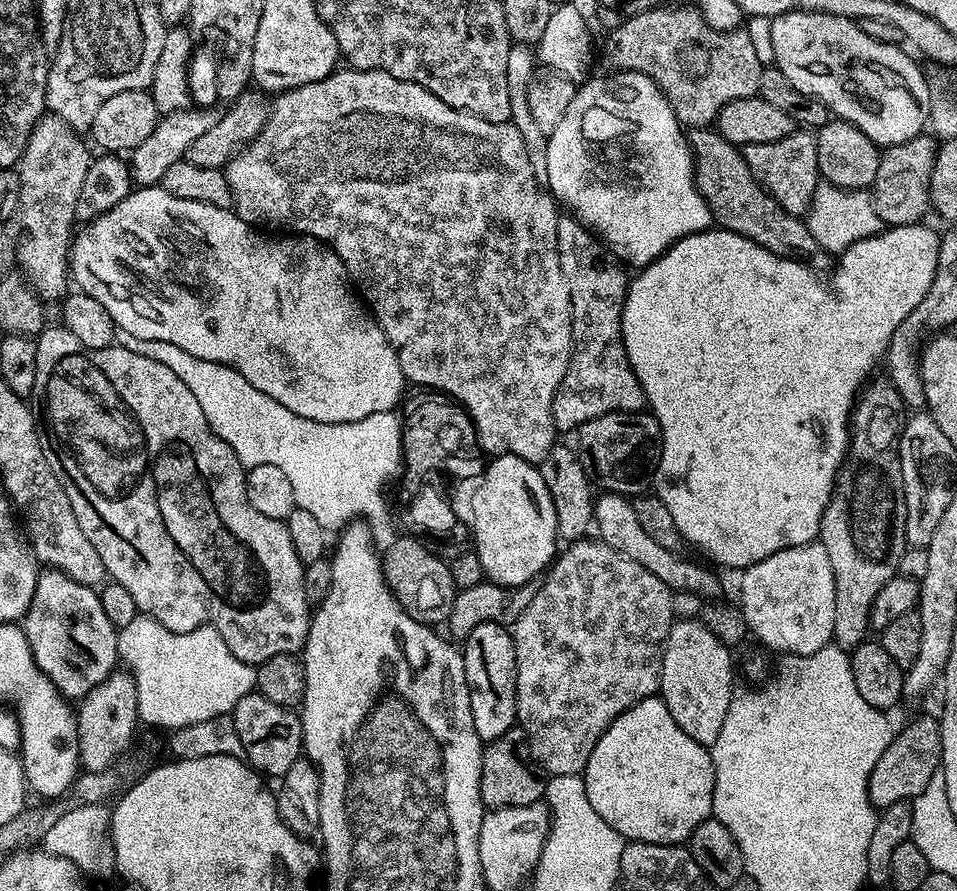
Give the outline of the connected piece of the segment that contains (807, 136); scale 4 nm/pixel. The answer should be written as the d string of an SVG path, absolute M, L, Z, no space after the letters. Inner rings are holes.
M797 130L786 138L778 138L778 142L745 144L742 155L757 180L776 199L778 206L782 206L782 210L798 217L803 217L807 213L812 204L814 190L822 180L818 170L816 137L811 131Z

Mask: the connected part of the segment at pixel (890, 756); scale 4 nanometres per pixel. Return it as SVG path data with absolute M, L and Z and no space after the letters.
M935 715L920 716L910 721L901 732L899 729L886 750L882 750L882 758L878 758L868 779L868 800L873 808L883 810L891 804L911 802L922 795L934 772L941 769L941 750L940 722Z

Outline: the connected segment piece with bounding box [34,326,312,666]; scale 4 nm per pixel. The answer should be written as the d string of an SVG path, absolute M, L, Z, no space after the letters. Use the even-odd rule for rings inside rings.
M62 326L45 327L39 336L35 337L38 350L38 378L36 379L35 399L40 399L38 412L42 417L40 441L42 454L46 454L46 462L50 462L50 470L54 470L54 478L62 482L62 490L66 490L66 498L70 498L70 506L74 510L74 518L78 518L78 526L82 526L82 534L98 550L98 558L102 558L105 573L115 583L126 586L126 590L134 598L137 609L143 615L154 618L166 630L171 632L189 632L199 628L213 628L222 634L222 642L230 646L234 658L242 662L259 666L274 654L296 654L303 649L308 641L308 626L312 623L312 612L304 589L304 569L306 565L300 561L294 550L294 542L290 542L290 530L287 523L274 518L266 518L259 510L250 506L250 498L246 498L246 469L240 464L238 454L221 438L206 422L206 414L202 414L202 406L198 406L198 398L190 394L186 382L170 370L162 362L154 362L154 358L146 358L146 354L134 354L134 350L126 350L119 346L110 348L87 348ZM180 492L182 500L186 500L188 510L196 502L202 504L202 536L210 538L210 546L218 546L222 550L222 598L214 598L204 584L180 584ZM228 546L234 546L234 552L228 552Z

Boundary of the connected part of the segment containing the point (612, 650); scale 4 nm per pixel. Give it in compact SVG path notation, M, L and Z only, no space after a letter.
M599 538L574 540L565 548L568 549L565 552L563 549L559 553L554 566L547 569L543 577L544 585L541 583L537 587L530 606L522 610L522 614L510 628L516 651L516 718L519 727L523 728L525 734L528 735L534 758L549 777L562 774L581 775L598 738L608 729L608 725L618 719L623 712L630 710L630 706L659 693L664 645L668 642L668 635L674 623L673 591L666 586L666 582L662 582L662 578L654 578L654 574L645 572L642 566L638 566L638 562L630 562L626 554L618 554L618 550L606 546Z

